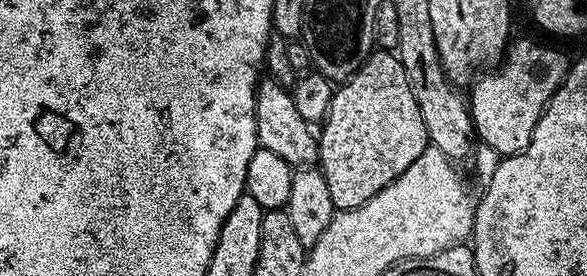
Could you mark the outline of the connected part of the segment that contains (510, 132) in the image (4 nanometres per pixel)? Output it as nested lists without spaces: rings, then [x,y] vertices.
[[[518,39],[508,46],[498,66],[480,74],[469,87],[471,124],[475,127],[478,142],[493,149],[500,157],[521,153],[531,144],[537,121],[541,121],[543,110],[565,81],[569,70],[569,59],[557,48],[534,43],[531,39]]]

